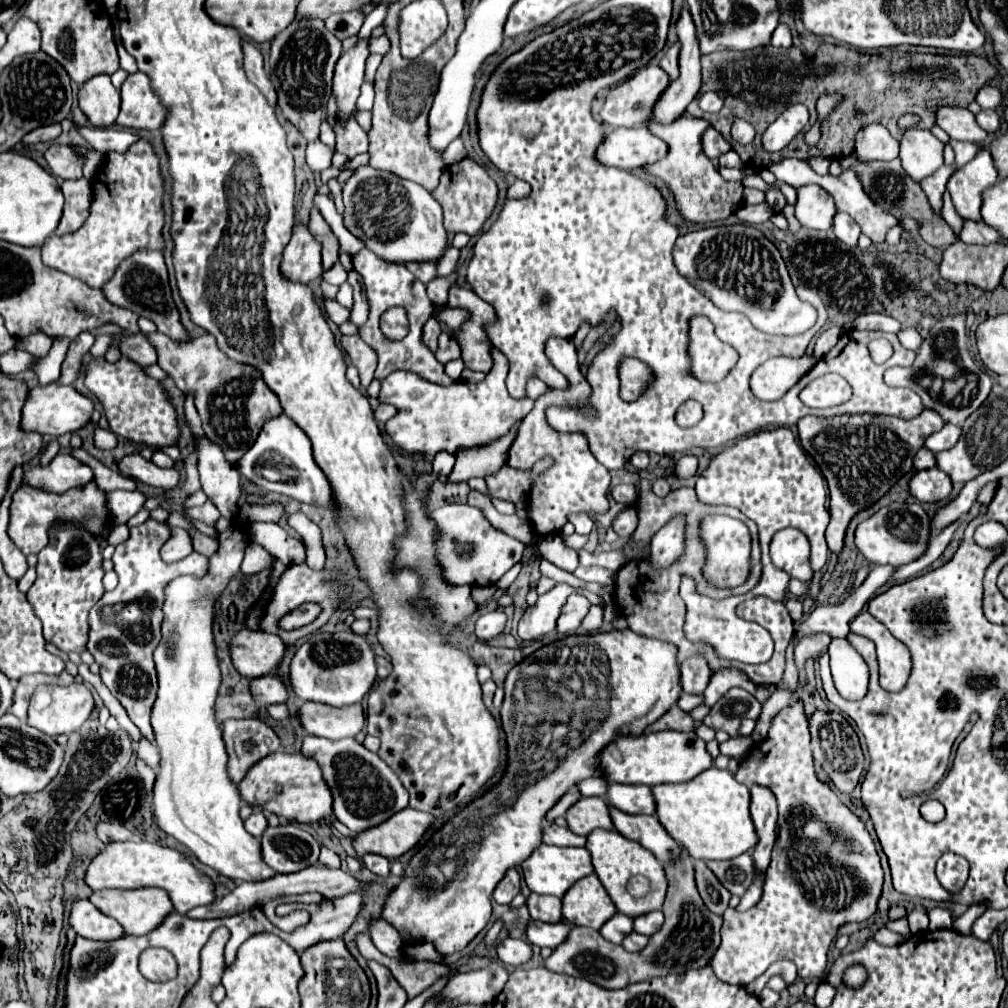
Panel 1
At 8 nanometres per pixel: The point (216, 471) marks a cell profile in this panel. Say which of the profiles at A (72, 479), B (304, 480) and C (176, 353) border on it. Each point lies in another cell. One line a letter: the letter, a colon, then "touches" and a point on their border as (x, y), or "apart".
A: apart
B: touches (238, 472)
C: touches (220, 448)

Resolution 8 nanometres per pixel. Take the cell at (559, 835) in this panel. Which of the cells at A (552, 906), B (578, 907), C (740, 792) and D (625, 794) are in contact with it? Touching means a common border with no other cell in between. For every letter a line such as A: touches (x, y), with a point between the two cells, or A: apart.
A: apart
B: apart
C: apart
D: apart

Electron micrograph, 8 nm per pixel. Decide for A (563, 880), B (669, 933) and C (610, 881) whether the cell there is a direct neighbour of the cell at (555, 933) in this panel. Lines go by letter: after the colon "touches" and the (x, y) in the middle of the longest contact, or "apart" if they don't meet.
A: apart
B: touches (565, 938)
C: apart

